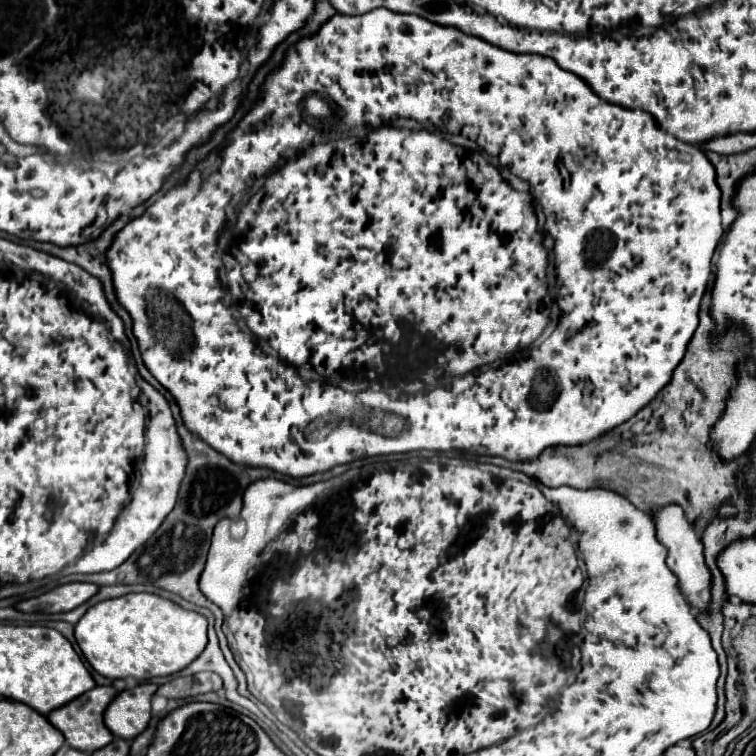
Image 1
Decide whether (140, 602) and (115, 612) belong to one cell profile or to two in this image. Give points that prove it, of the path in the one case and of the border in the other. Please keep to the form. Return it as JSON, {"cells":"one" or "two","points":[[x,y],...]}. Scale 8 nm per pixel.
{"cells":"one","points":[[116,613]]}

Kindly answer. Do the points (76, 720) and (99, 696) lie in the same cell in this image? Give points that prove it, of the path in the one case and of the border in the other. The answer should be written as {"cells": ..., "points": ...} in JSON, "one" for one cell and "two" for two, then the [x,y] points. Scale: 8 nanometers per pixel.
{"cells":"one","points":[[88,706]]}

